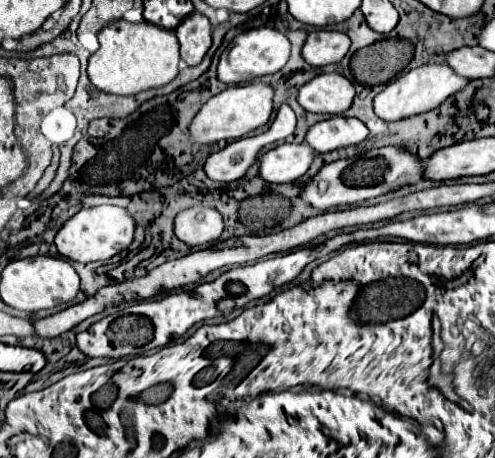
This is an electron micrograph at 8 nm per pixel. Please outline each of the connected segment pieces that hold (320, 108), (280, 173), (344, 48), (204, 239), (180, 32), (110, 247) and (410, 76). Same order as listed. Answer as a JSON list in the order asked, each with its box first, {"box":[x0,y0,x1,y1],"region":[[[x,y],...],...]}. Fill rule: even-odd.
[{"box":[297,75,355,115],"region":[[[317,75],[315,79],[307,81],[299,93],[297,103],[311,113],[325,113],[325,115],[341,115],[351,107],[351,101],[355,97],[353,83],[339,75]]]},{"box":[259,143,313,183],"region":[[[283,143],[263,153],[259,163],[259,177],[267,183],[293,183],[305,175],[313,161],[313,149],[307,143]]]},{"box":[303,31,349,67],"region":[[[313,31],[303,45],[303,59],[313,67],[339,63],[349,51],[349,37],[339,31]]]},{"box":[175,207,223,247],"region":[[[191,207],[175,217],[175,235],[189,247],[213,243],[223,233],[223,217],[217,209]]]},{"box":[175,13,211,65],"region":[[[191,13],[175,29],[175,35],[181,43],[181,59],[187,65],[199,65],[205,53],[211,47],[211,23],[201,13]]]},{"box":[55,205,135,263],"region":[[[99,205],[91,209],[81,209],[77,215],[65,221],[59,233],[55,235],[55,245],[57,251],[71,261],[79,263],[105,261],[131,245],[133,231],[135,231],[135,221],[129,217],[125,209],[113,205]]]},{"box":[373,63,469,121],"region":[[[445,63],[443,65],[423,65],[423,67],[417,67],[417,69],[411,69],[409,73],[403,73],[395,81],[387,83],[385,91],[381,91],[373,99],[375,115],[381,117],[383,121],[399,121],[399,119],[405,119],[405,117],[413,117],[413,115],[437,109],[449,95],[457,93],[467,83],[469,83],[469,79],[455,75],[451,71],[451,67],[447,67]]]}]

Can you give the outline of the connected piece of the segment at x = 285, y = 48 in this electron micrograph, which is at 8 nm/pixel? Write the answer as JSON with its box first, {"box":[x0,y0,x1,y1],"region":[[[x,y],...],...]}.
{"box":[217,27,291,85],"region":[[[259,27],[259,29],[245,31],[233,39],[233,47],[229,49],[229,55],[225,59],[221,59],[221,63],[217,67],[219,81],[223,81],[227,85],[239,85],[239,83],[251,83],[255,77],[277,73],[285,67],[285,63],[289,59],[289,49],[291,49],[289,39],[283,33],[279,33],[277,29]]]}

